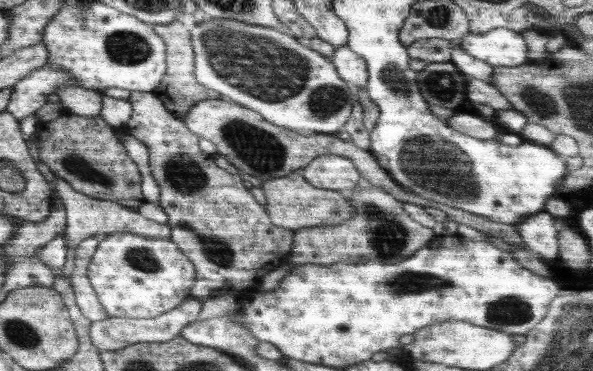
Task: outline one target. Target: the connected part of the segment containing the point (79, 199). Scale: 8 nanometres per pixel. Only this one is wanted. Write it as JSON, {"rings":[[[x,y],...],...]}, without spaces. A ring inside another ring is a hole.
{"rings":[[[61,178],[55,179],[56,189],[63,202],[63,207],[66,211],[66,225],[65,242],[67,242],[66,260],[64,261],[64,266],[62,267],[62,273],[66,279],[70,279],[73,270],[75,269],[75,250],[79,247],[79,244],[89,241],[95,241],[99,238],[104,238],[113,233],[130,232],[142,237],[149,238],[165,238],[170,239],[171,228],[169,225],[160,224],[152,219],[143,217],[139,214],[137,210],[128,209],[117,205],[117,202],[113,201],[99,201],[97,198],[87,197],[83,193],[78,193],[74,191],[71,185],[67,184],[65,180]]]}

